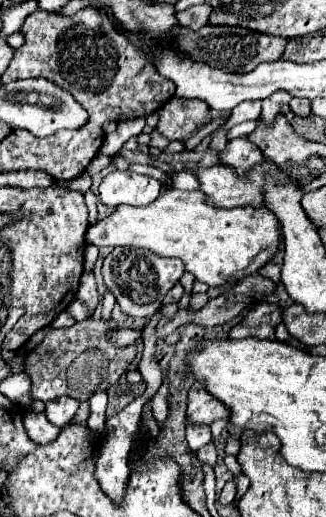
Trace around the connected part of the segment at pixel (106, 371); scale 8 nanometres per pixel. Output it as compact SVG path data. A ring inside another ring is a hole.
M86 318L74 326L52 330L40 346L26 354L26 374L32 378L32 396L44 402L58 396L70 396L84 402L98 390L110 390L136 356L136 346L118 350L106 340L106 330L116 324L118 322L106 324L104 320Z

